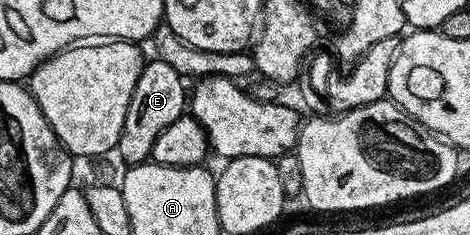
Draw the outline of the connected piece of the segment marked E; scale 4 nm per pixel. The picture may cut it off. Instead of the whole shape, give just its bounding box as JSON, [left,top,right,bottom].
[116,59,188,165]

